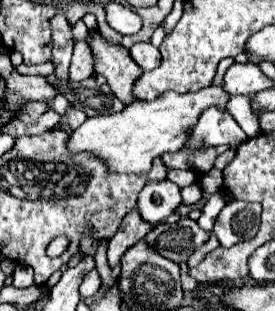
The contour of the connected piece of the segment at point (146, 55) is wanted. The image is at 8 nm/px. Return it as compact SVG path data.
M136 43L130 49L130 55L144 71L152 71L160 65L160 51L152 43Z

